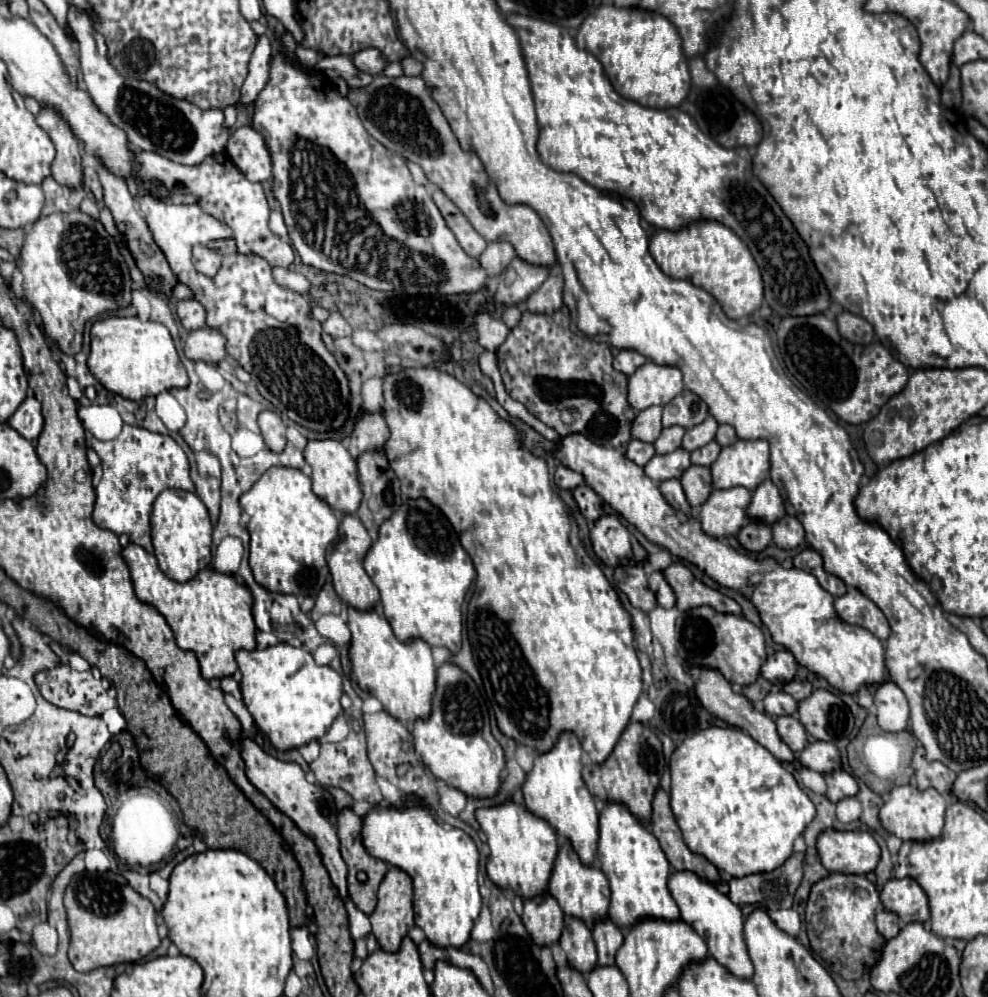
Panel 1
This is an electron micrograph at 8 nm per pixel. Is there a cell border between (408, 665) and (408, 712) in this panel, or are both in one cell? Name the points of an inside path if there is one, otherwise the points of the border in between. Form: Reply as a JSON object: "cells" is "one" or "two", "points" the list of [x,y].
{"cells":"one","points":[[405,684]]}

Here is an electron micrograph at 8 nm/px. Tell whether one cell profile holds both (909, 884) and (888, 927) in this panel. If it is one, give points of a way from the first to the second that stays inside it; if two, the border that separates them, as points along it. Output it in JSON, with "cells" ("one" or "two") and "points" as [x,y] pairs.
{"cells":"two","points":[[881,908],[885,909],[886,911],[893,912],[893,914],[897,914],[897,916],[900,918],[900,921],[903,924]]}

